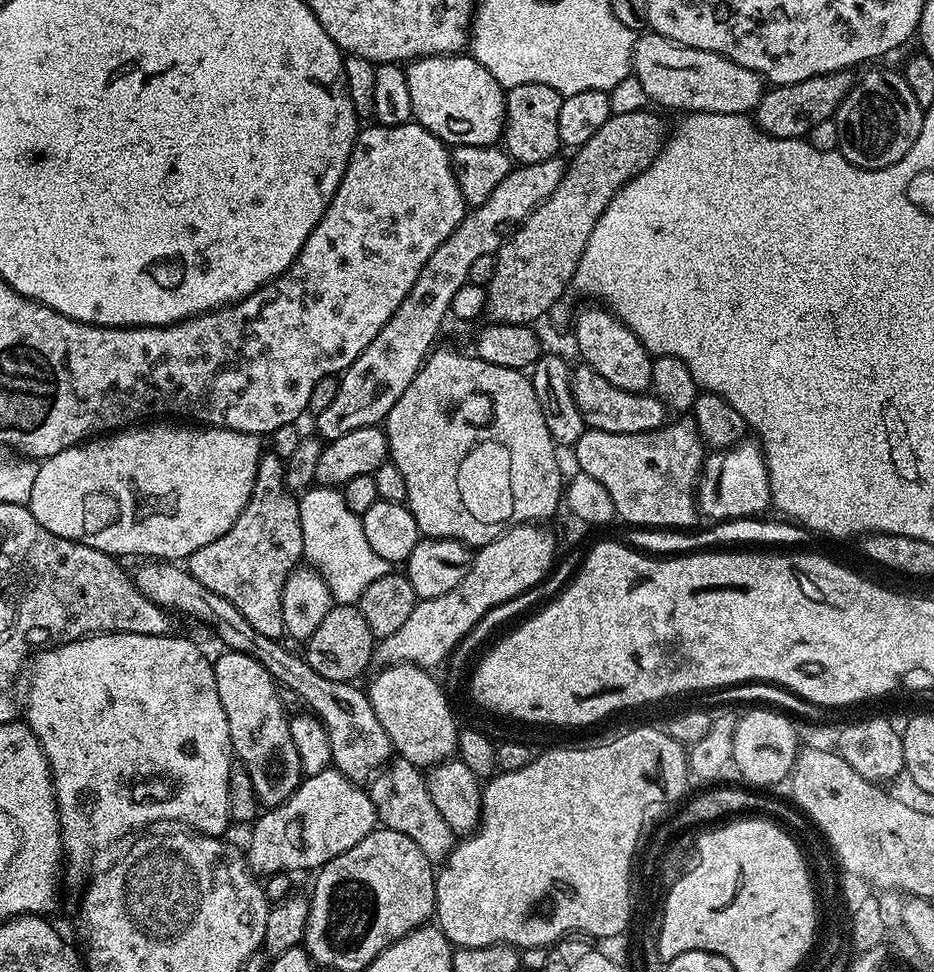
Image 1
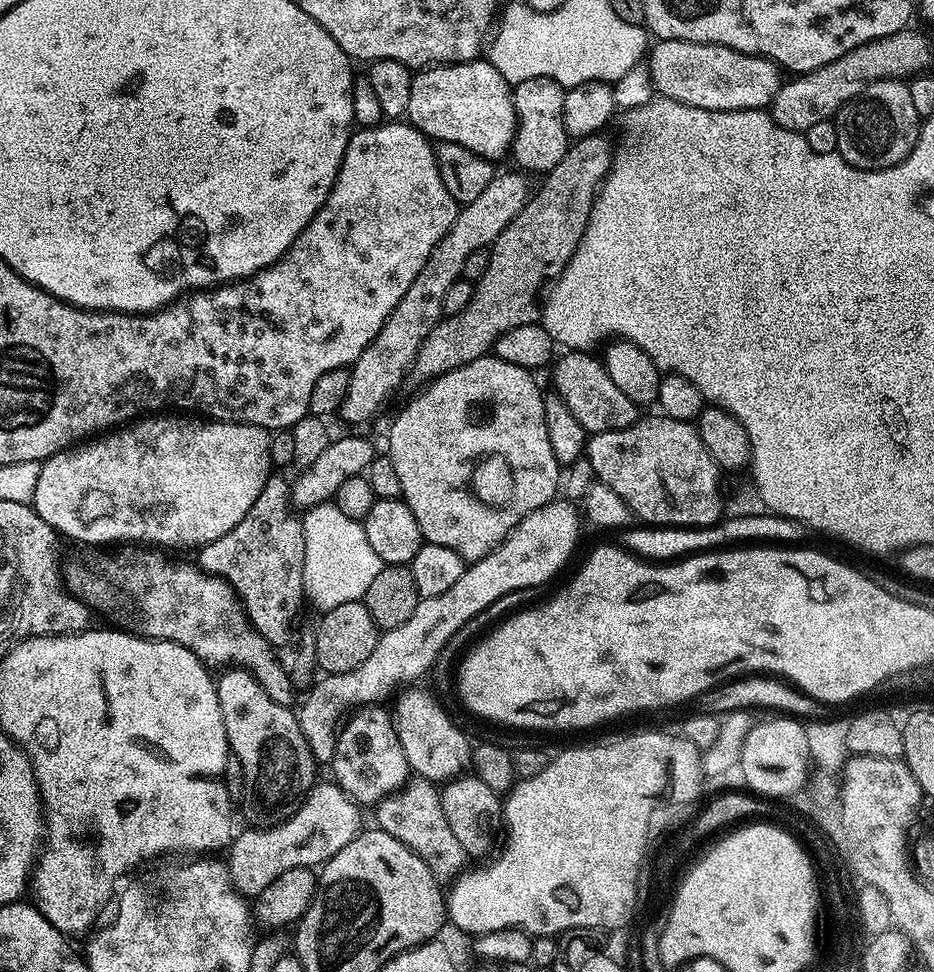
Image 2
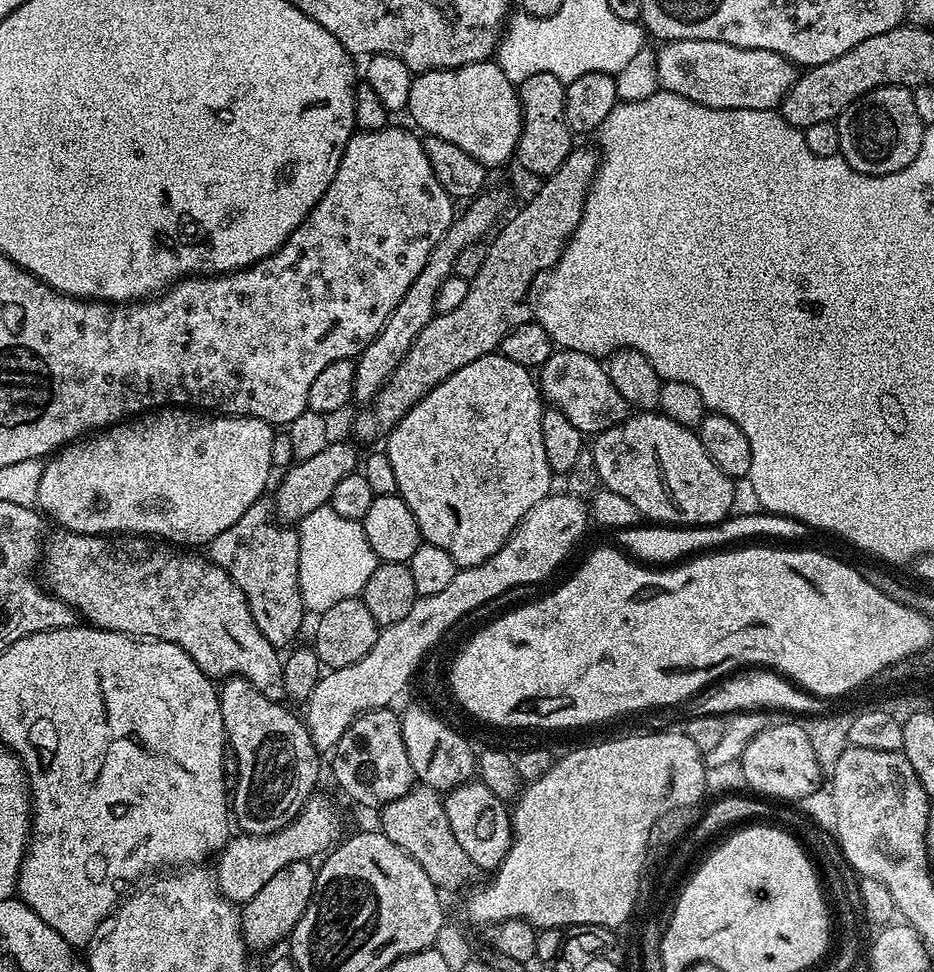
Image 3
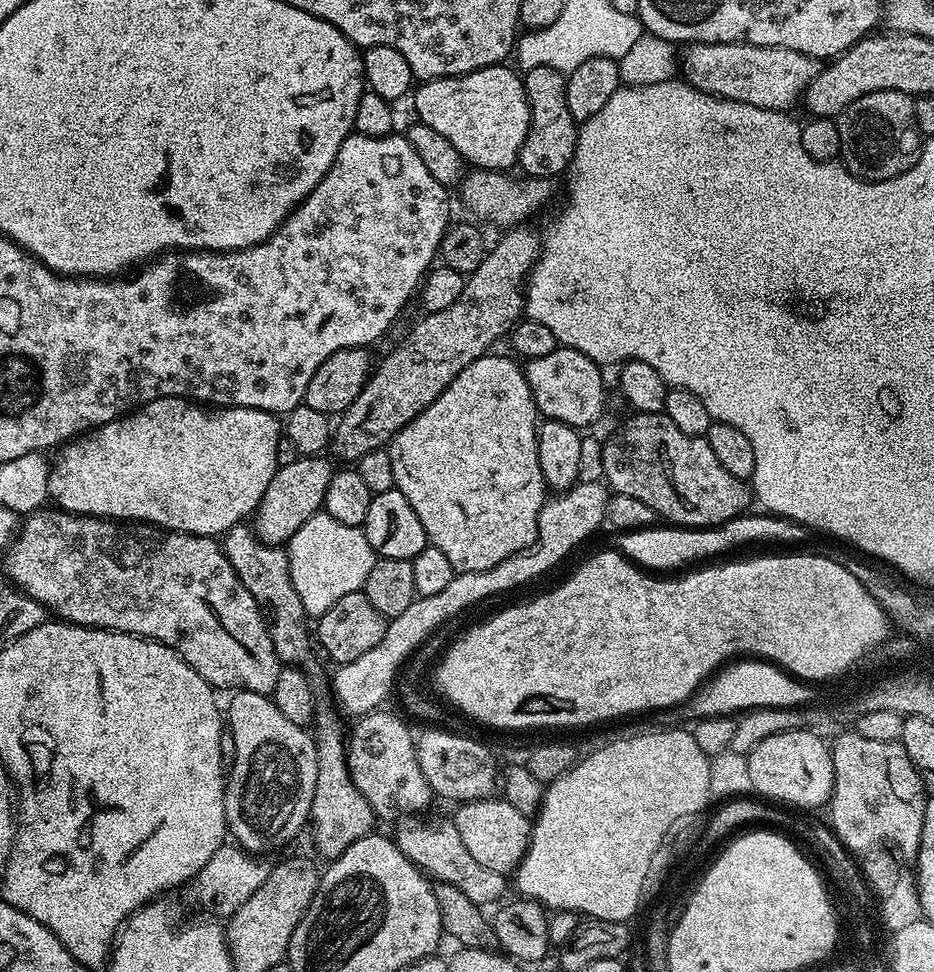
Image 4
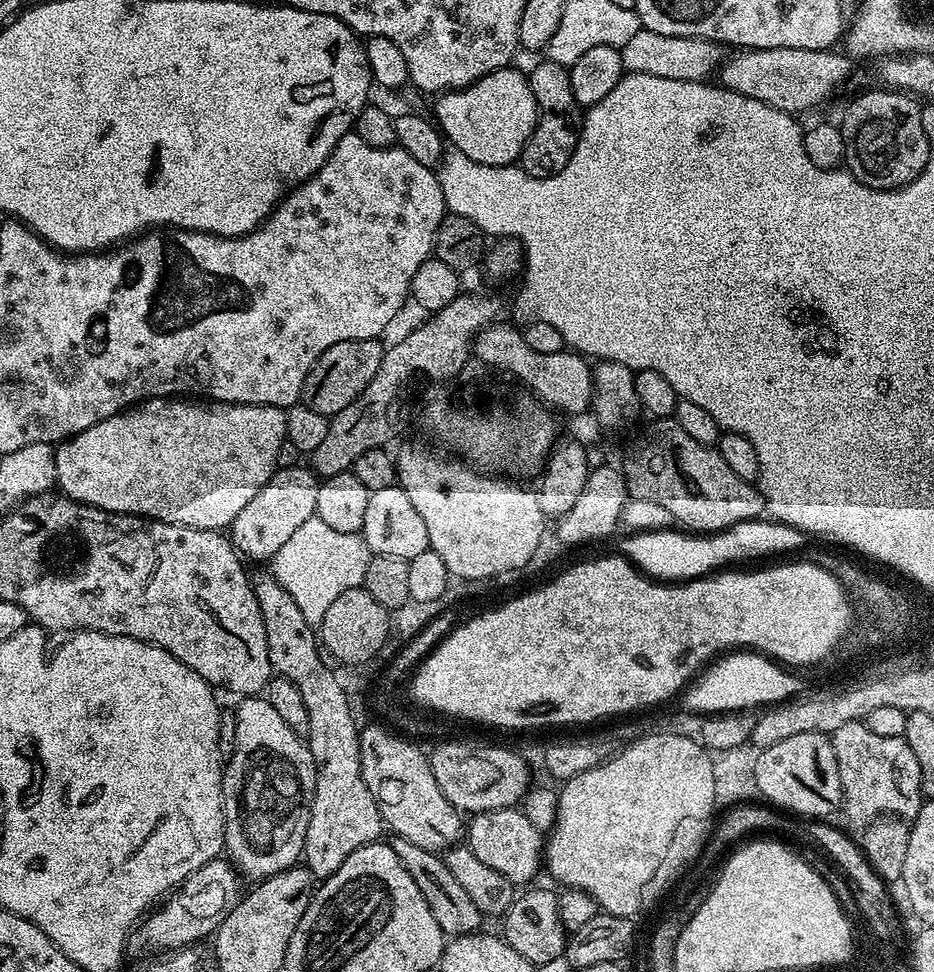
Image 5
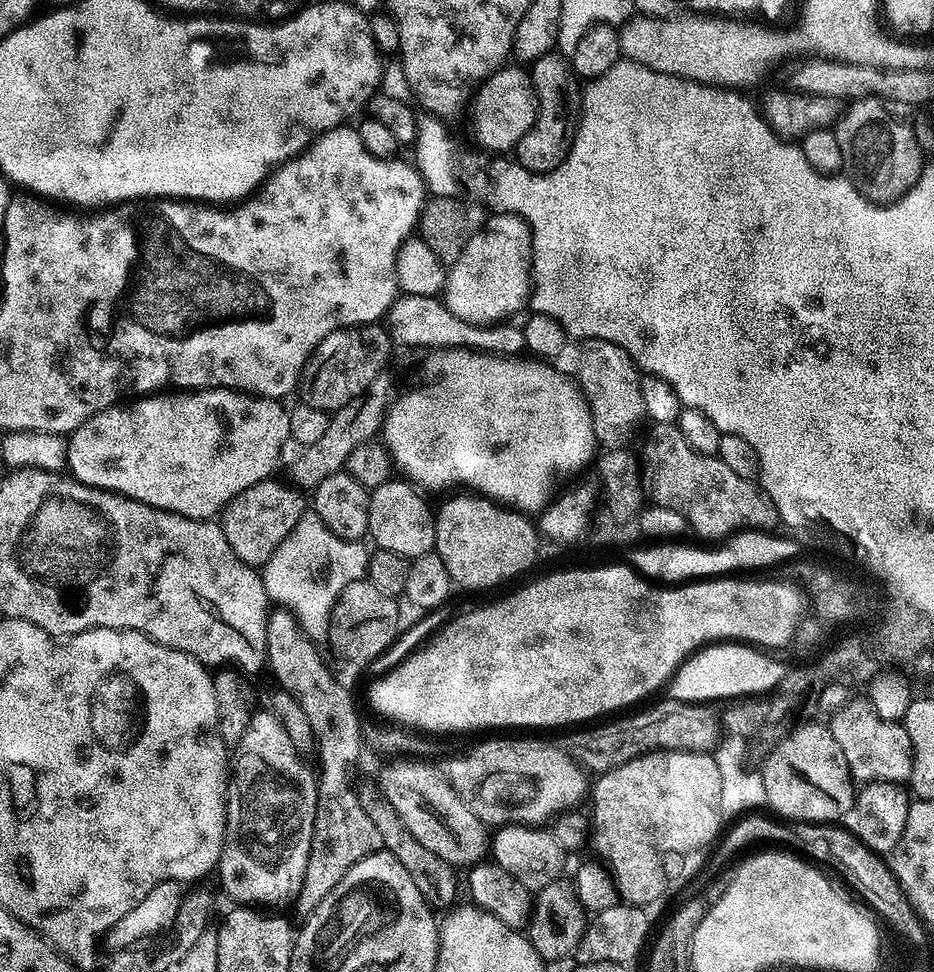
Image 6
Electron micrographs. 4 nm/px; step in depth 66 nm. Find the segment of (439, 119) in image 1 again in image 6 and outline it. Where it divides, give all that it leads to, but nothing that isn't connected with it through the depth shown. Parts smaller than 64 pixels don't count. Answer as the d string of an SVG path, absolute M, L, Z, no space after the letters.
M505 66L487 76L470 101L472 132L486 151L496 152L492 154L511 153L536 121L536 91L531 71L524 66L516 67L520 68Z

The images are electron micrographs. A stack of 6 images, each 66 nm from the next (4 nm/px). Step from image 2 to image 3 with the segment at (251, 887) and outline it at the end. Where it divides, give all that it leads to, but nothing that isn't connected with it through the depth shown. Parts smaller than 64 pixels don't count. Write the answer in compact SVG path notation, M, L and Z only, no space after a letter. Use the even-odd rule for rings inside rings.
M313 794L304 804L303 810L292 819L282 830L278 830L269 836L249 836L247 834L236 834L229 839L228 843L220 849L214 875L220 893L227 900L231 900L237 906L248 903L278 870L290 866L290 862L299 860L311 861L312 856L319 857L327 853L341 839L340 816L332 805L328 796ZM320 852L320 853L319 853Z

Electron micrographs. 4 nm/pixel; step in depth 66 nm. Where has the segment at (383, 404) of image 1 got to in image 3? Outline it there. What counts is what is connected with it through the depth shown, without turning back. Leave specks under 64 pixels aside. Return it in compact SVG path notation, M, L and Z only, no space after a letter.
M491 188L481 192L465 207L469 208L461 216L459 213L453 219L446 234L442 234L438 246L434 246L434 250L430 250L430 258L426 262L426 266L422 266L422 274L418 274L418 278L414 278L414 282L410 282L410 290L406 290L406 294L402 294L402 302L398 302L398 306L394 306L390 318L384 323L384 329L373 338L370 346L366 346L366 350L361 352L355 361L356 381L352 394L357 405L367 405L380 393L384 383L391 378L394 370L402 362L402 358L406 358L406 354L418 338L418 334L422 334L424 327L432 321L433 316L437 315L438 290L442 290L442 282L446 282L446 278L450 278L455 273L458 254L462 254L462 250L466 250L466 246L481 243L501 223L500 215L508 208L508 192L504 188Z

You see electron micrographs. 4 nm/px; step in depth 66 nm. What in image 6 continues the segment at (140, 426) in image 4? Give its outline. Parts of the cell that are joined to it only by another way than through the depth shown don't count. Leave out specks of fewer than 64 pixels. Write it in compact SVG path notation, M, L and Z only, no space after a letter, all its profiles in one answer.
M201 388L199 390L168 390L163 394L144 394L139 398L132 398L129 404L117 402L112 407L94 414L82 426L78 426L67 437L68 463L67 471L78 482L90 488L100 488L106 492L116 492L119 496L127 496L130 500L137 500L155 508L161 508L174 514L182 514L191 520L212 520L223 513L224 508L242 490L254 486L258 482L269 479L276 467L282 464L282 442L290 437L290 418L288 408L279 399L270 396L253 396L246 392L237 392L230 388Z

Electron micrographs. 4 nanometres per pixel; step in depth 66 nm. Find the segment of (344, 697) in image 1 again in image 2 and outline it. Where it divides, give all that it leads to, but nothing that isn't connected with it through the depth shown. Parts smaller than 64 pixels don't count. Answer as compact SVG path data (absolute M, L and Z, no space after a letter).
M360 706L355 709L352 717L343 721L336 738L336 754L330 761L330 767L334 775L335 783L340 785L340 789L356 801L361 806L375 805L376 801L381 800L389 792L395 792L409 779L410 769L406 762L406 754L398 742L394 716L388 712L384 706Z

